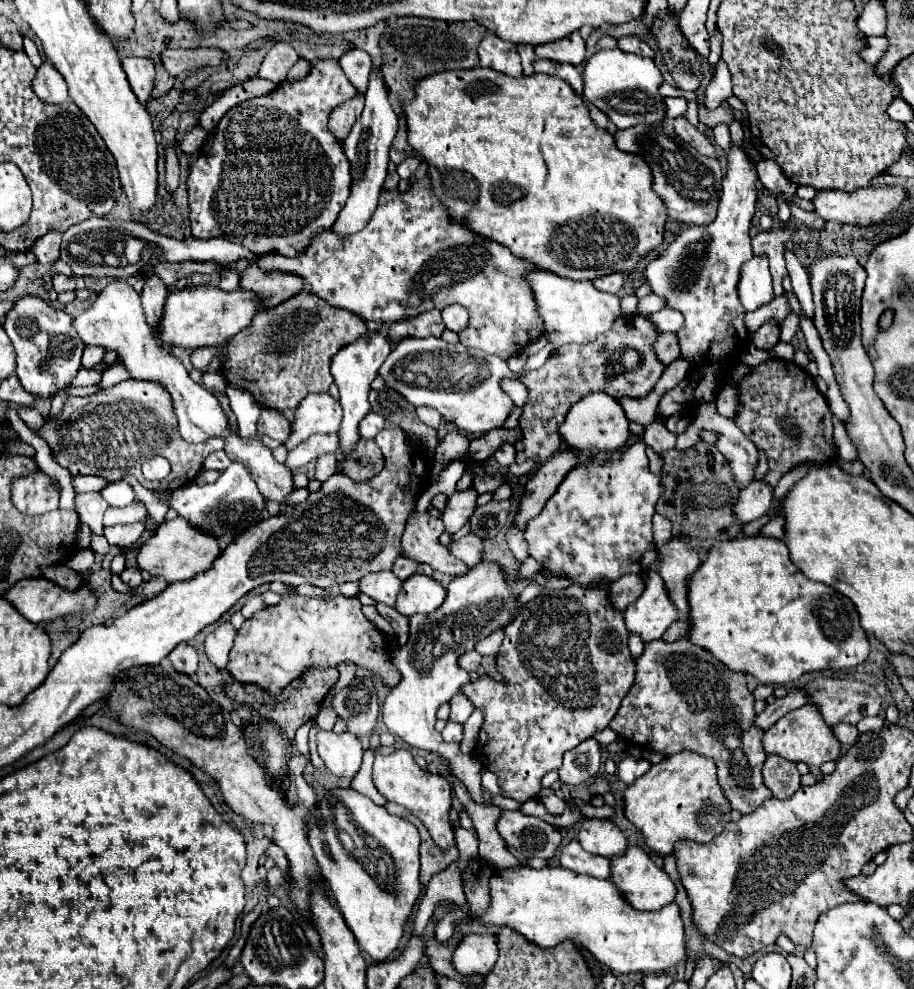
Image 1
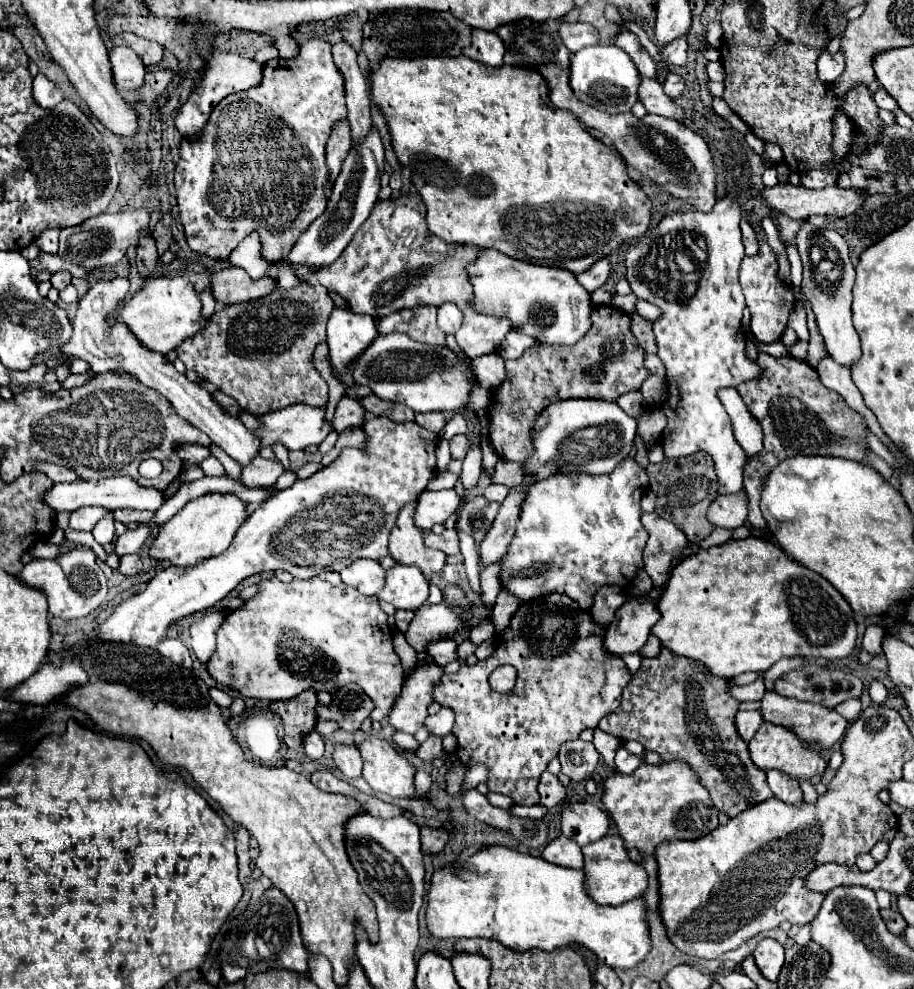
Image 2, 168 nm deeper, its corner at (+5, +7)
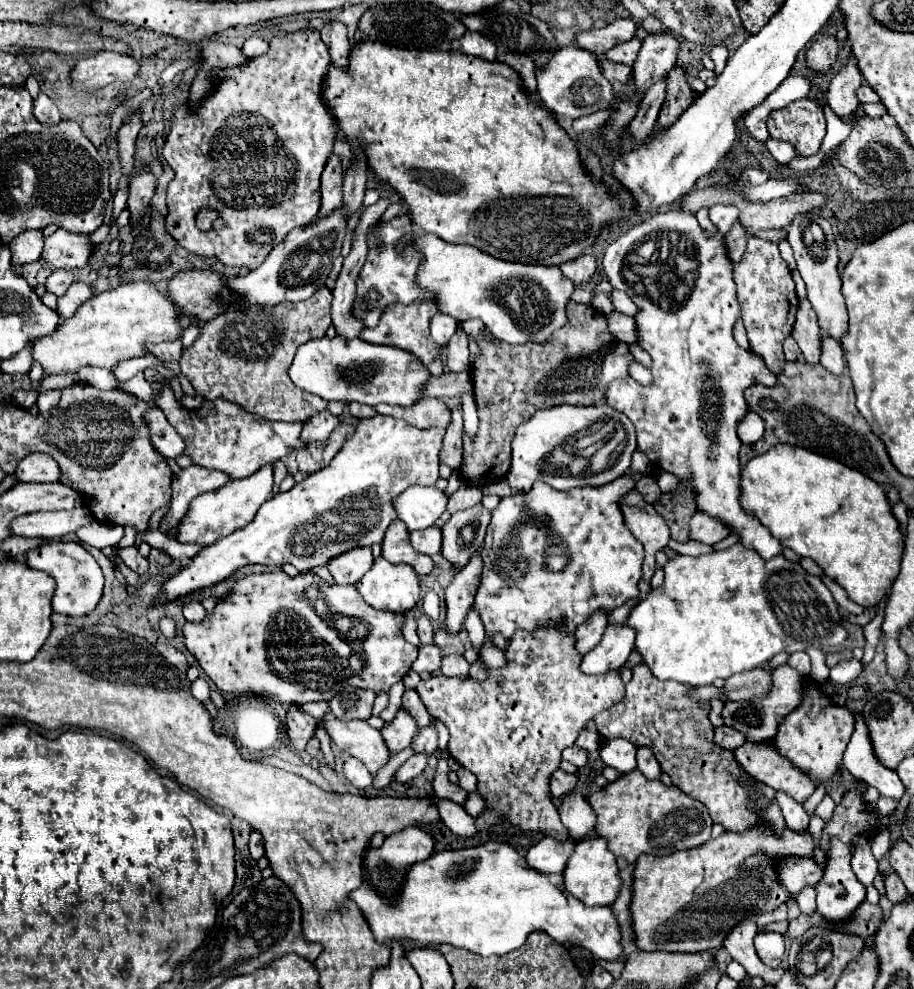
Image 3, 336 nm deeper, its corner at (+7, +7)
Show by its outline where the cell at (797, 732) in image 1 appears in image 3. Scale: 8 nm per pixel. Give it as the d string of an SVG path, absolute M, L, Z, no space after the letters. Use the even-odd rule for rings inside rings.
M745 742L735 748L735 758L755 780L787 792L797 802L805 802L817 788L805 772L793 768L793 764L789 764L789 760L785 760L785 756L781 756L769 742Z

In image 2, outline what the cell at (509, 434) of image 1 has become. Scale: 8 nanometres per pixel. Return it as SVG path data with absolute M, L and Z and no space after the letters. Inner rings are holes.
M457 434L449 440L449 448L451 448L451 456L463 460L467 454L467 436L465 434Z

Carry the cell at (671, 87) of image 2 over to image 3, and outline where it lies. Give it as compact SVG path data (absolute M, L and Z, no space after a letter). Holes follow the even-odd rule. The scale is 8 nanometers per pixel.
M675 66L667 74L667 96L665 96L665 102L661 106L661 114L657 120L659 126L669 128L691 106L695 96L697 94L689 88L683 70L679 66Z

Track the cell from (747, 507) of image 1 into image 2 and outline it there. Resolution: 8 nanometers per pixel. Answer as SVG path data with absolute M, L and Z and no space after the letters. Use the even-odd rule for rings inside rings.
M717 496L709 510L707 520L715 528L735 530L747 522L747 496Z

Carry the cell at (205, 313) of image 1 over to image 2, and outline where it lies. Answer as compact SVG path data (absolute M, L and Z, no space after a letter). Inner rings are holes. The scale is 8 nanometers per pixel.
M149 278L131 300L123 302L123 306L107 318L107 322L109 326L125 324L145 348L161 354L175 350L183 340L191 338L207 324L201 316L199 292L187 284L185 278Z

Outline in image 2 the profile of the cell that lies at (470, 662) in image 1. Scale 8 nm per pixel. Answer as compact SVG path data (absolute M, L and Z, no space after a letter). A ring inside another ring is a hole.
M451 638L429 640L425 646L425 652L427 652L427 658L439 666L445 666L457 660L457 644Z

